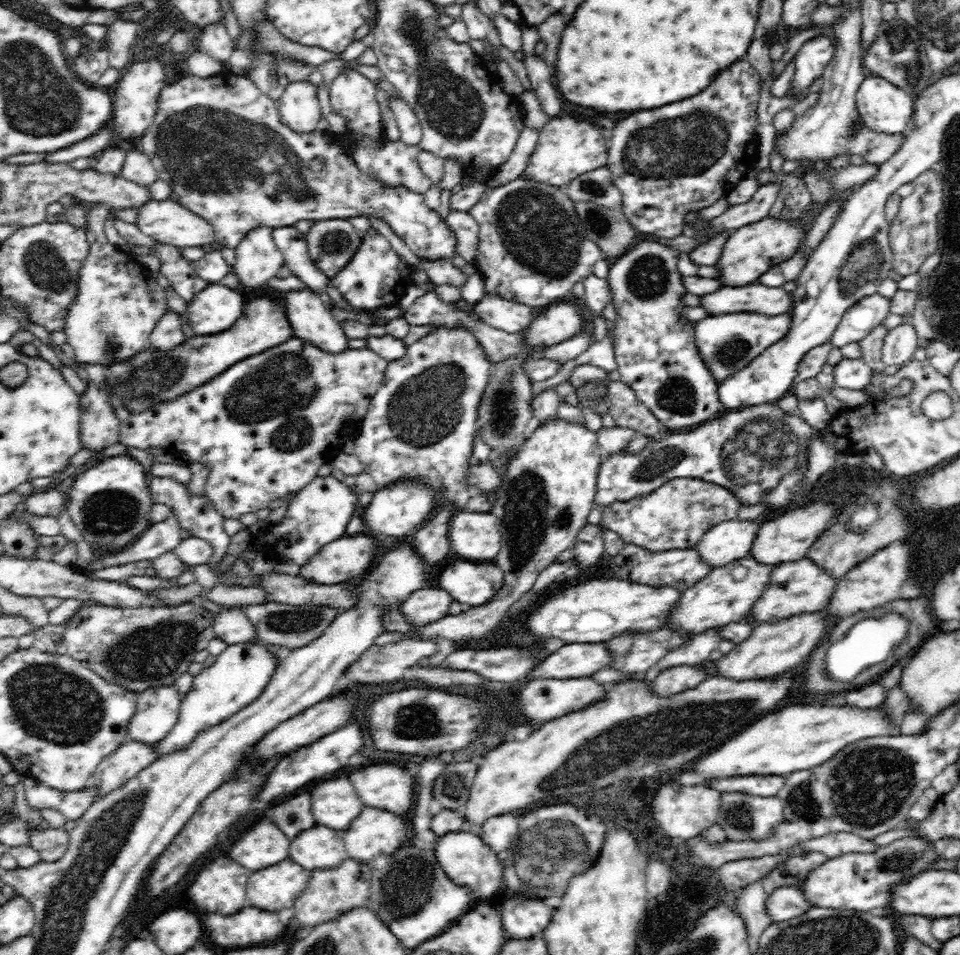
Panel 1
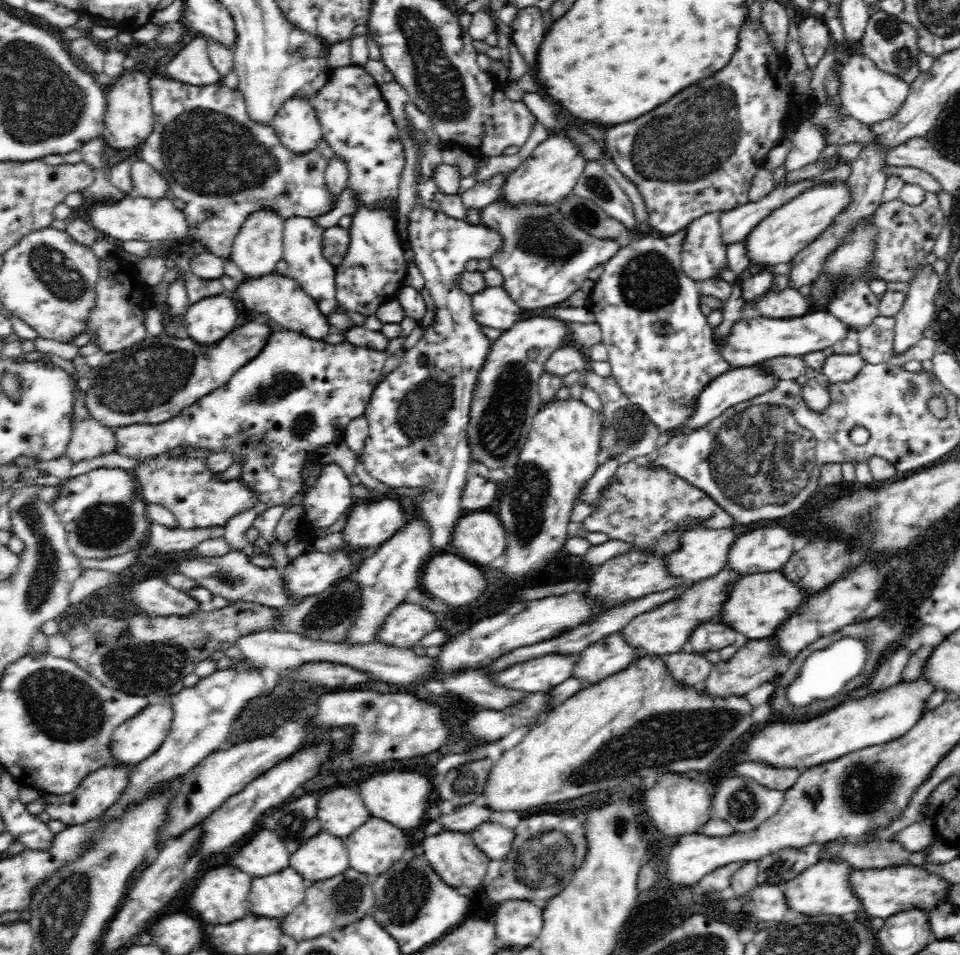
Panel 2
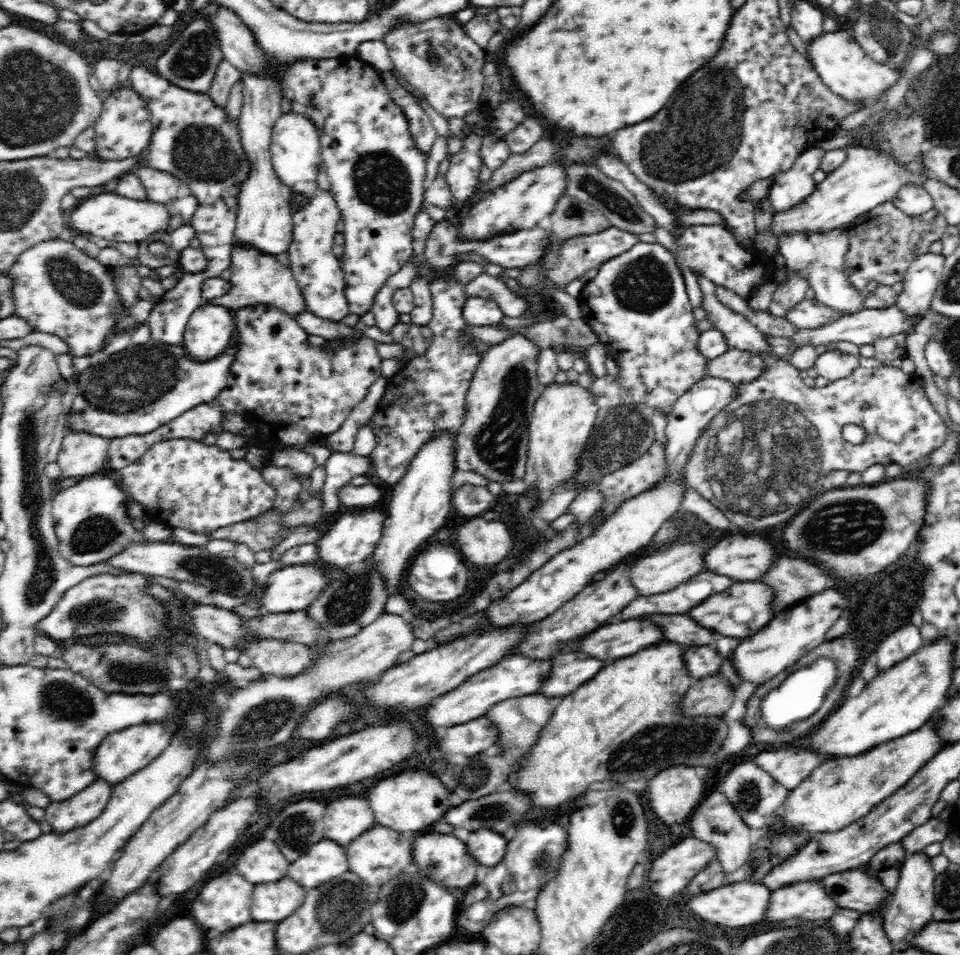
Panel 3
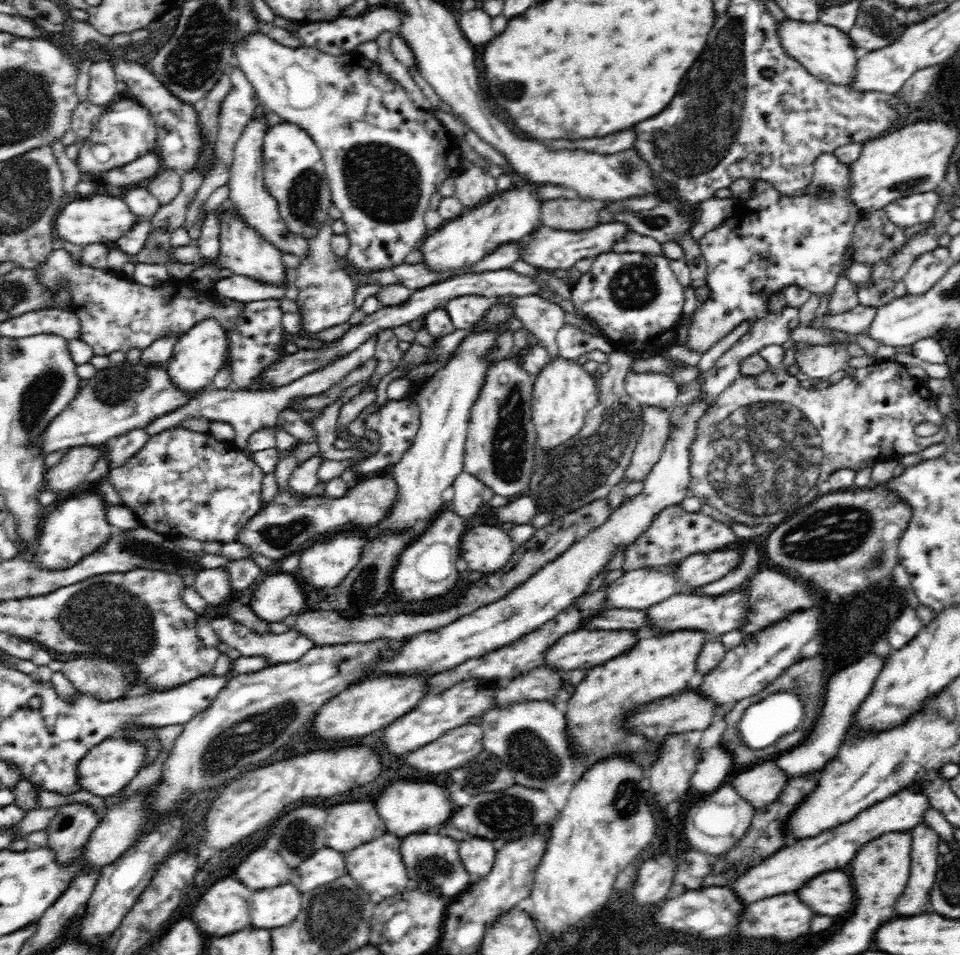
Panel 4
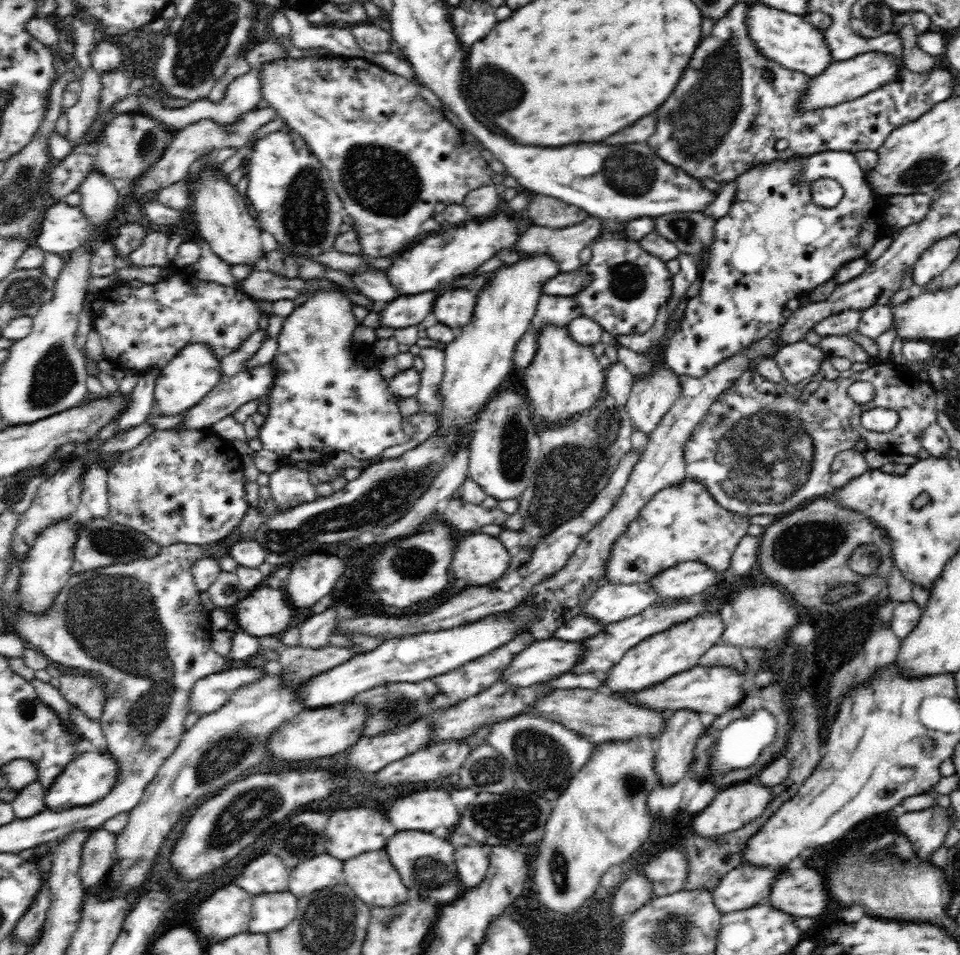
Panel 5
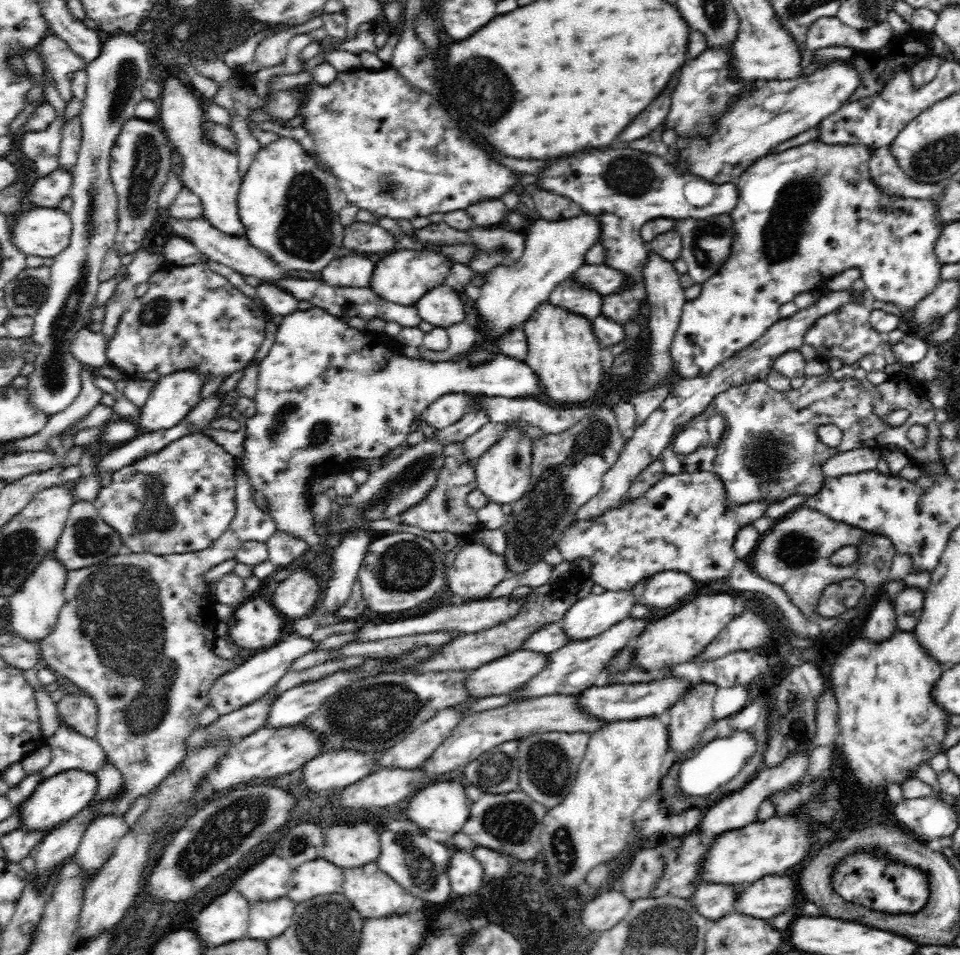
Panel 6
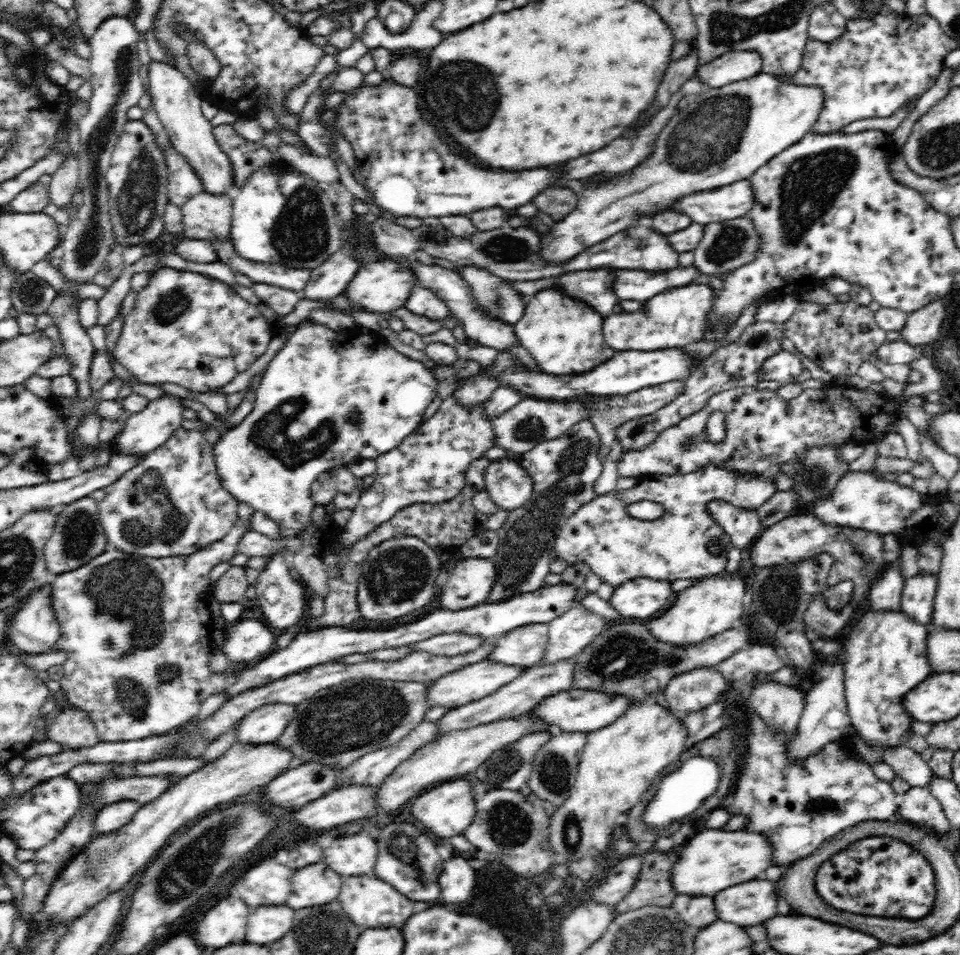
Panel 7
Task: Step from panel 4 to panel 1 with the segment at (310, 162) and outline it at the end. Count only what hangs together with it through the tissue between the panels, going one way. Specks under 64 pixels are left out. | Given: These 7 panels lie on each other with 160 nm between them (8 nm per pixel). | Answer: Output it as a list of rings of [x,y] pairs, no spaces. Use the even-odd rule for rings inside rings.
[[[291,82],[277,101],[277,108],[280,123],[300,134],[314,131],[322,113],[316,85],[310,82]]]

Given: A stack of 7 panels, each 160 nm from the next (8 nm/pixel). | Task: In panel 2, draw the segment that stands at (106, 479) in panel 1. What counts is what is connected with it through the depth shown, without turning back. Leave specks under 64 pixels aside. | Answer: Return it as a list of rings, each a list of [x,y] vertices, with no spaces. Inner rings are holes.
[[[98,468],[76,478],[70,477],[59,485],[58,497],[51,502],[51,506],[66,529],[67,545],[76,558],[104,560],[120,556],[136,549],[145,540],[152,523],[147,519],[147,504],[139,491],[133,474],[122,468]]]

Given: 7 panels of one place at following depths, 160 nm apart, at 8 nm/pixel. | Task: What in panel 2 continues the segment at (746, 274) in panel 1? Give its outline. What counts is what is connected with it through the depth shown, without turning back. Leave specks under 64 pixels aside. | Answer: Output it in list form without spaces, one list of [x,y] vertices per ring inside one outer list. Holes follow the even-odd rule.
[[[849,176],[844,180],[818,182],[808,190],[794,196],[782,206],[773,210],[755,226],[748,235],[747,253],[753,264],[785,264],[794,258],[795,254],[809,246],[819,238],[823,230],[829,227],[834,219],[851,201],[851,186]]]

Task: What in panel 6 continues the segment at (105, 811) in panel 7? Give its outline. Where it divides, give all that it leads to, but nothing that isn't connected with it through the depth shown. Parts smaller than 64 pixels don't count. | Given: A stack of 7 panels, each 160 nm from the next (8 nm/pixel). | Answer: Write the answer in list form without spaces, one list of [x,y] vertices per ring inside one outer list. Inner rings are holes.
[[[121,812],[97,816],[86,829],[76,852],[76,862],[83,872],[96,872],[104,866],[130,828]]]

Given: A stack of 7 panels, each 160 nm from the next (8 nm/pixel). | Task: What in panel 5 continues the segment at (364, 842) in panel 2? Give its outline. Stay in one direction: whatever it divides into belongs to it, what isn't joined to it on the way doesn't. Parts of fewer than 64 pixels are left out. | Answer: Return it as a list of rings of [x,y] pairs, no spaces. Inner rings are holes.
[[[384,849],[359,854],[356,858],[343,862],[345,884],[358,895],[362,902],[372,907],[390,908],[405,903],[408,899],[408,887],[404,886],[398,871],[392,867]]]

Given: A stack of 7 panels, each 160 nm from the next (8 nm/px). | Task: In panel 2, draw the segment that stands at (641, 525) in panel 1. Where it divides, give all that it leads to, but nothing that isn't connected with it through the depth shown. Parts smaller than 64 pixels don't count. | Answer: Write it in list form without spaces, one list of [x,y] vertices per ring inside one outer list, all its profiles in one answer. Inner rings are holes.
[[[625,461],[618,466],[616,473],[610,478],[606,487],[600,492],[601,498],[595,510],[587,517],[584,528],[588,532],[604,532],[610,538],[623,540],[628,544],[633,544],[635,548],[652,548],[656,554],[668,554],[680,546],[682,530],[686,530],[686,525],[696,525],[712,517],[714,508],[719,506],[702,489],[686,483],[676,474],[670,473],[668,469],[656,467],[649,464],[640,466],[638,462]]]

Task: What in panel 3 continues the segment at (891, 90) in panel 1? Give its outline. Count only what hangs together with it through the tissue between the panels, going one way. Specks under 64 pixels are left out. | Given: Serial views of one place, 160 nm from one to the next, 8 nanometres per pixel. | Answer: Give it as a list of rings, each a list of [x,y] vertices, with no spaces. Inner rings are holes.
[[[839,28],[834,32],[824,32],[821,36],[806,42],[806,52],[810,64],[822,82],[834,94],[844,97],[848,101],[866,101],[866,108],[877,102],[900,78],[901,70],[889,64],[882,64],[870,58],[866,51],[851,37],[851,32]]]

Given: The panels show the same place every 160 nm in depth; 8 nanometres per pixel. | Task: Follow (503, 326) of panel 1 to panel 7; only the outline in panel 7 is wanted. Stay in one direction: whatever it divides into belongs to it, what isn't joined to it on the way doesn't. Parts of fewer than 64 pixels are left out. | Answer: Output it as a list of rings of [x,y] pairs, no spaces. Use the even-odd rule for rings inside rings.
[[[419,284],[410,290],[404,307],[410,312],[438,320],[445,319],[451,313],[448,305],[441,298]]]

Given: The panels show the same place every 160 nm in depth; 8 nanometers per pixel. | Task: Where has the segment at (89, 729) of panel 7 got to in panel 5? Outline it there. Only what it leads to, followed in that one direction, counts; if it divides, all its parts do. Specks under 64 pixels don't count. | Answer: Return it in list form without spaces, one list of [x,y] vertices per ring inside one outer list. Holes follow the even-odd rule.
[[[61,675],[60,694],[74,709],[82,712],[86,718],[98,722],[105,708],[106,692],[100,682],[88,675]]]

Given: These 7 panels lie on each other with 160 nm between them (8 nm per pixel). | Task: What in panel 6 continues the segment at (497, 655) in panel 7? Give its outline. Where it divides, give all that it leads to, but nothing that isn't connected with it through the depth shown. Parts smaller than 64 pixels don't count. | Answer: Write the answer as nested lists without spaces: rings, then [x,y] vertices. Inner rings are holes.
[[[550,622],[550,624],[538,626],[538,630],[534,630],[530,636],[526,636],[526,640],[522,642],[520,649],[549,656],[551,652],[567,644],[568,637],[566,637],[564,631],[560,629],[560,624]]]

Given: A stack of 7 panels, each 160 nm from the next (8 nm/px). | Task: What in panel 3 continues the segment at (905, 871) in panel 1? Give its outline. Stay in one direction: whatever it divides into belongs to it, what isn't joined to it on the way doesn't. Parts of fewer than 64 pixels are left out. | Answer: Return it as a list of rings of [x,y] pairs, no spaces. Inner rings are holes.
[[[820,879],[795,882],[770,893],[762,922],[782,923],[794,919],[822,923],[836,910],[836,901],[826,895]]]

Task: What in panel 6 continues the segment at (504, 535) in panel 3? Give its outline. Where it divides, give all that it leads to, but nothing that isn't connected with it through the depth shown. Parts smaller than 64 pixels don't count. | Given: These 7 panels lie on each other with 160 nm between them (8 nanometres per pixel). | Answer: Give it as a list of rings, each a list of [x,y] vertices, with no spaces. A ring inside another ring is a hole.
[[[468,542],[445,574],[448,588],[458,601],[488,598],[509,577],[504,555],[490,551],[482,543]]]

